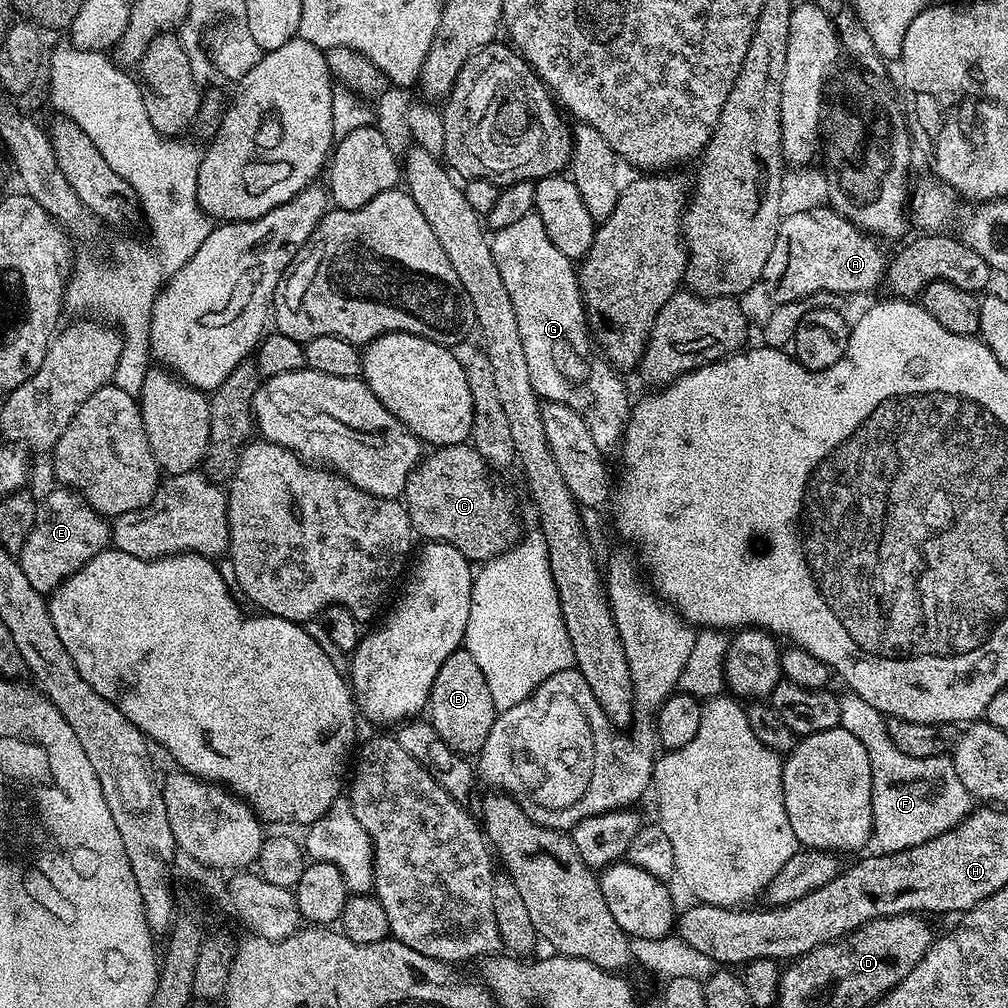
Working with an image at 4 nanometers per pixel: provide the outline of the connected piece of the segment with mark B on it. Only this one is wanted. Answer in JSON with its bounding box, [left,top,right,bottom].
[426,650,497,757]

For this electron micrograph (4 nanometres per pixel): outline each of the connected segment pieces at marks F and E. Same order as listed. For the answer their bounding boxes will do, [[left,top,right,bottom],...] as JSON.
[[840,692,974,852],[18,486,110,594]]

